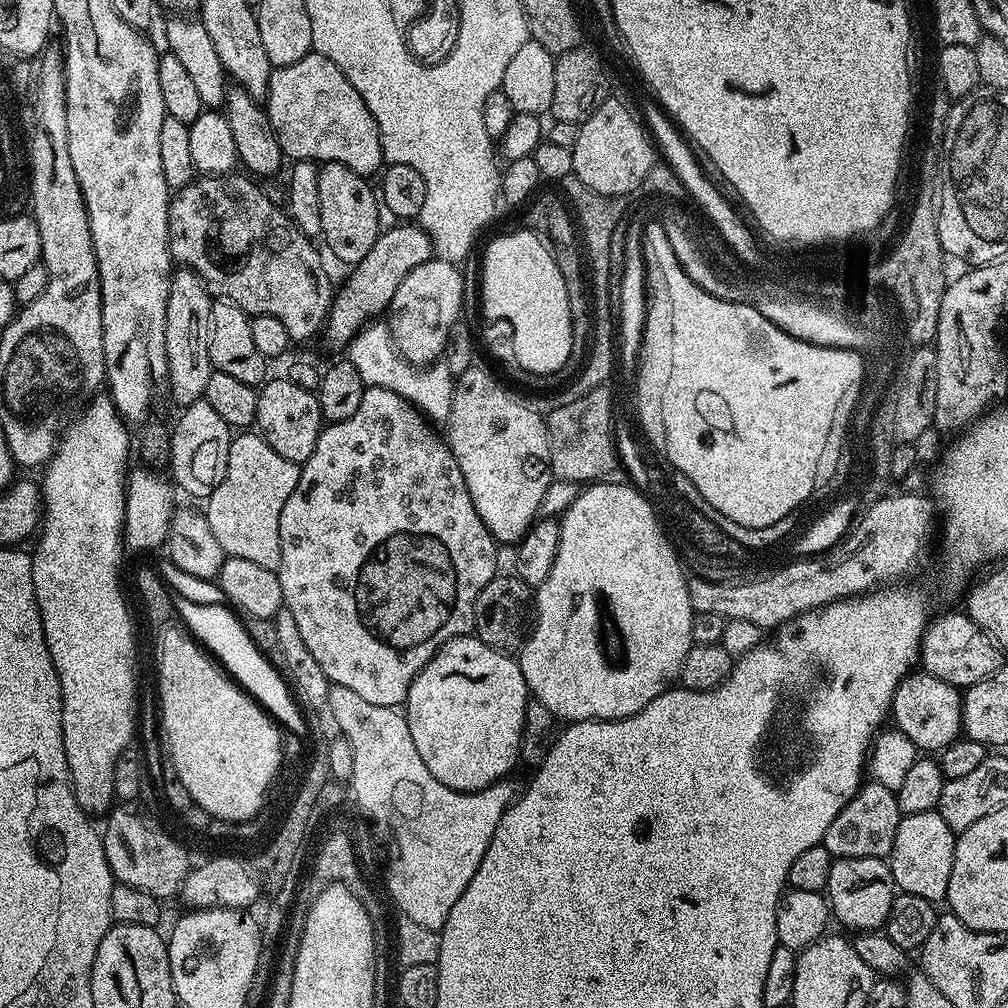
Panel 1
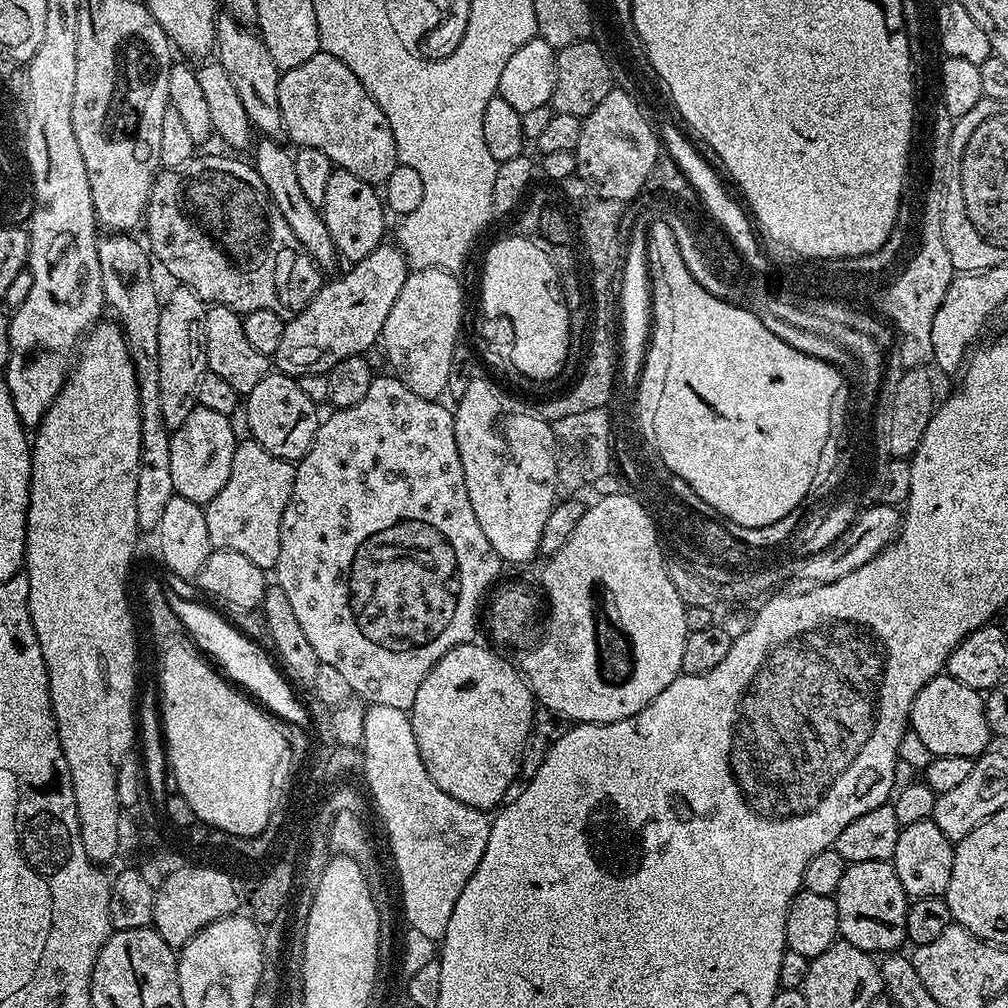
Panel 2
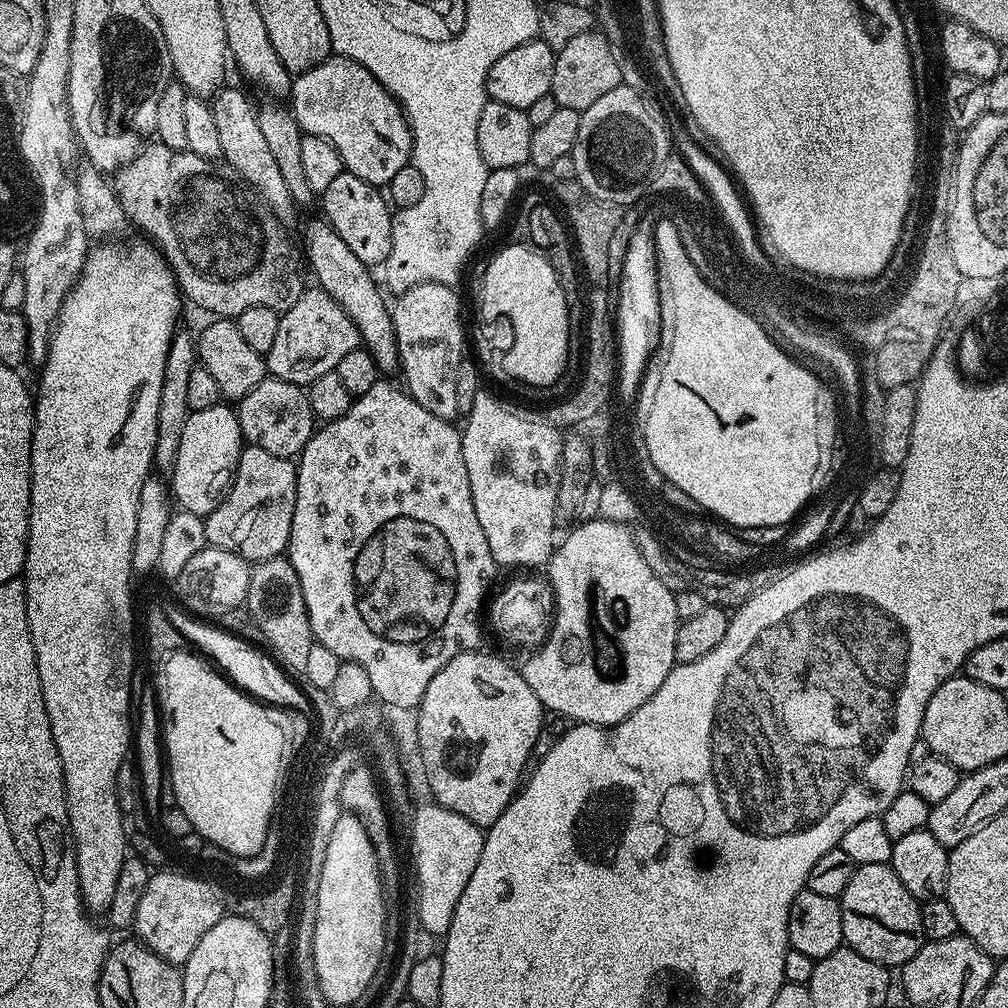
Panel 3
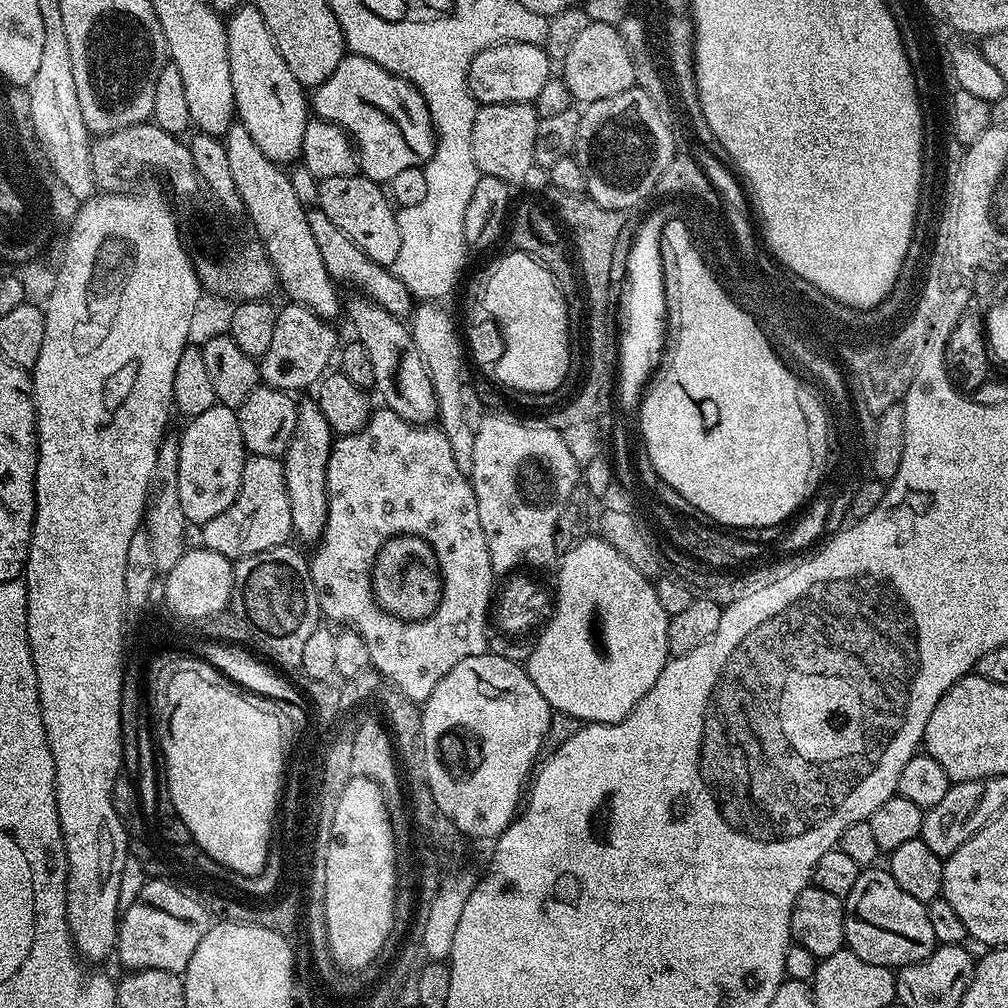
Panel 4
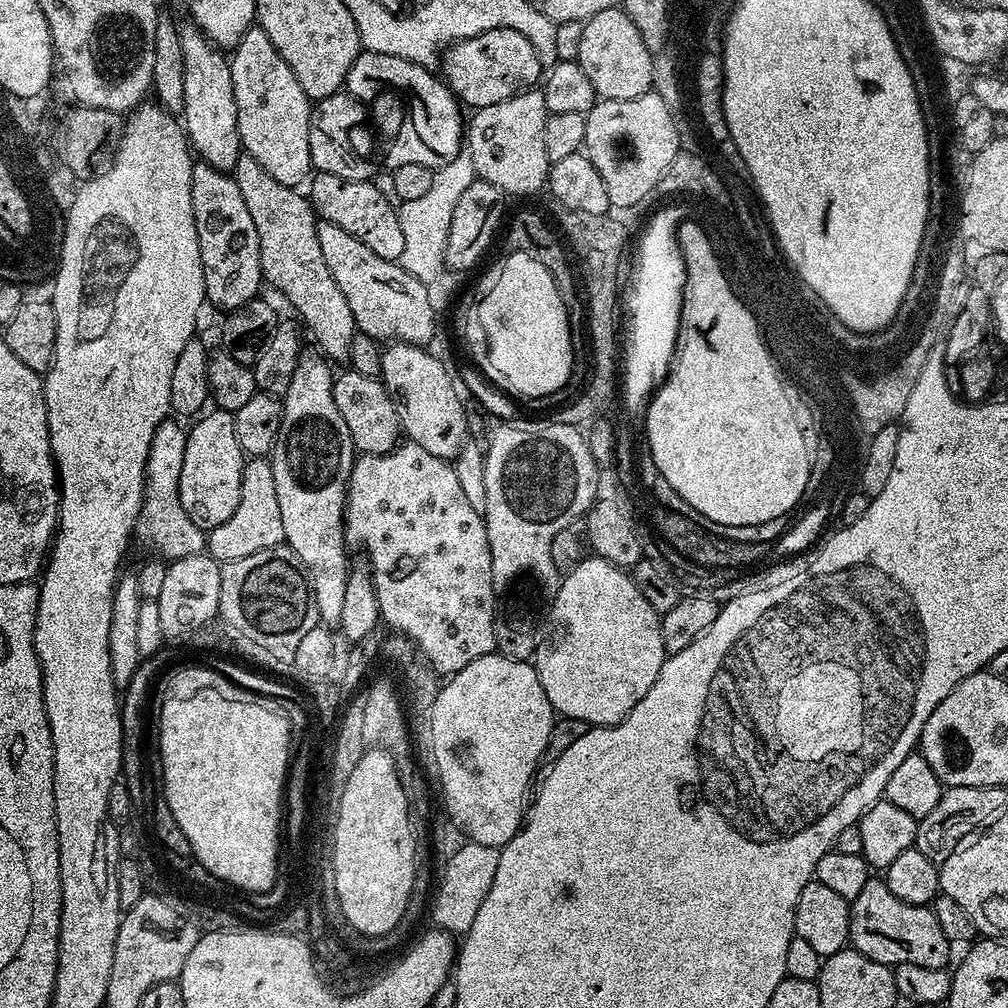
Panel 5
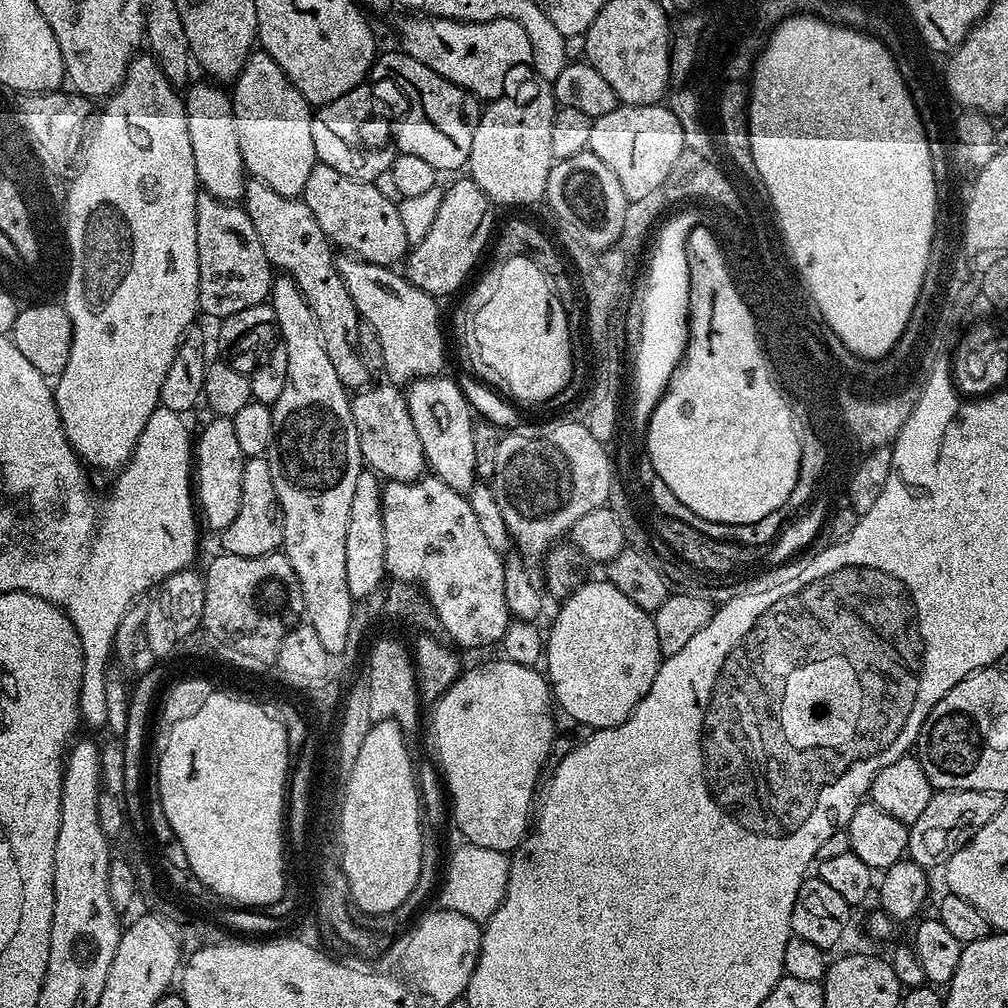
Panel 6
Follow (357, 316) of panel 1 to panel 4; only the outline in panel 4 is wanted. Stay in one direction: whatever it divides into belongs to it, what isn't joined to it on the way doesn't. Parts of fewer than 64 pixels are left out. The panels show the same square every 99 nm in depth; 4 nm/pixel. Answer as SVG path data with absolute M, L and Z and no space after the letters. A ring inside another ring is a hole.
M291 302L285 303L285 305L284 309L281 307L276 313L274 335L270 338L270 347L266 350L264 356L259 357L260 378L269 388L300 394L303 388L310 387L312 383L313 387L329 371L330 365L328 363L331 360L333 363L338 352L338 344L336 348L336 332L332 329L333 325L329 321L323 320L306 306Z

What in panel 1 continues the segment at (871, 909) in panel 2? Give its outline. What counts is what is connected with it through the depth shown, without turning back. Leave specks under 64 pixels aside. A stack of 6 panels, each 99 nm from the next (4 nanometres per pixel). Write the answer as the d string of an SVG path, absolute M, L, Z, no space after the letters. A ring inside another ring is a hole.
M836 858L830 866L830 878L826 899L831 915L840 924L853 928L853 933L874 932L883 929L892 904L896 901L898 889L887 859L878 858Z

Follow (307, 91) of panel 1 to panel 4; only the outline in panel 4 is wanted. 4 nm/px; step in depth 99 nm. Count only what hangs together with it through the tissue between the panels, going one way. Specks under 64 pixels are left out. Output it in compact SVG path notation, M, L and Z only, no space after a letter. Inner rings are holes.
M346 54L342 62L338 62L338 70L311 93L310 108L319 119L340 125L357 145L366 143L383 130L384 124L380 121L383 116L396 127L396 133L384 144L388 152L379 156L379 146L372 144L368 148L368 160L359 161L359 171L377 182L387 182L401 170L427 164L438 143L432 109L419 88L409 80L390 74L378 66L378 62L370 62L370 58Z

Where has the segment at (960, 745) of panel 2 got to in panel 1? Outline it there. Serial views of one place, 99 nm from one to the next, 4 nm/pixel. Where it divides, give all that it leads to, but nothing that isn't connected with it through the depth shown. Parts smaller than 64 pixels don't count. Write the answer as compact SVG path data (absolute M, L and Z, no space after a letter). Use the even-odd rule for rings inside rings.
M913 670L896 688L890 716L893 721L896 719L895 727L914 742L917 750L924 754L938 754L961 739L964 726L961 689L942 682L942 678L934 678L929 672Z

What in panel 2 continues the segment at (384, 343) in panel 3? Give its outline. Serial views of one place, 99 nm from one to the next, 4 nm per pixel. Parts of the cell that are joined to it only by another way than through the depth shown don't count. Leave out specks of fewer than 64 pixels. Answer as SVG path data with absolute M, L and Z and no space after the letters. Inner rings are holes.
M260 138L255 141L254 151L250 156L251 163L254 165L258 178L266 186L274 206L278 206L282 218L290 222L290 230L294 230L294 236L298 242L312 256L312 259L320 265L321 269L328 270L335 260L338 260L336 246L330 238L330 230L326 230L321 209L315 204L311 204L306 199L306 193L302 191L298 182L298 173L294 170L294 155L291 151L280 145L281 141L276 138ZM256 152L256 153L255 153Z

